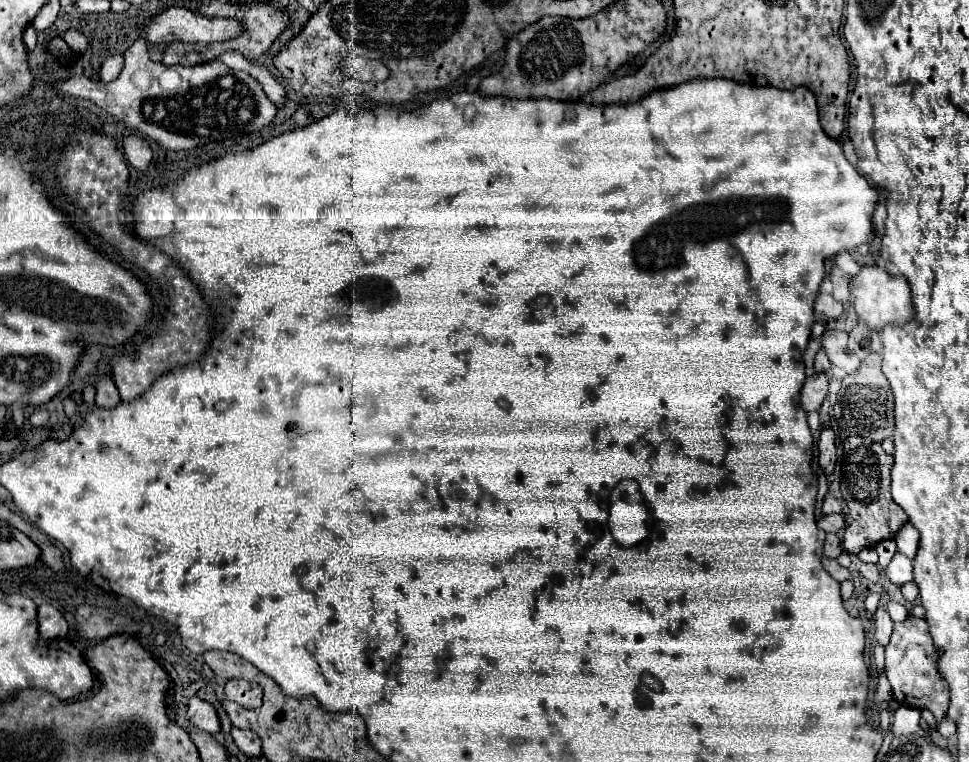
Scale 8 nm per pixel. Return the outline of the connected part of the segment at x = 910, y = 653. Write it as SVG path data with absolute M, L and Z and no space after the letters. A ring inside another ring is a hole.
M908 615L906 621L894 623L894 633L890 643L886 645L886 677L892 685L892 695L900 705L910 705L916 709L928 709L936 721L942 721L948 711L948 689L944 681L940 681L936 669L938 651L928 633L926 619L918 619Z

